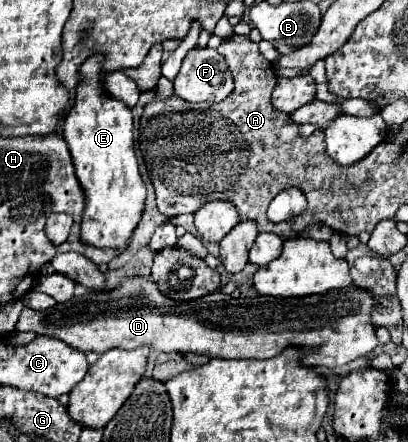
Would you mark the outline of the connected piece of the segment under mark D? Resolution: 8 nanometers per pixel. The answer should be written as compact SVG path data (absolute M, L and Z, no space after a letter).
M136 275L126 277L110 291L92 291L82 299L60 303L48 311L34 311L24 305L16 331L58 337L84 353L104 353L114 347L130 351L152 347L164 353L182 355L196 353L224 359L268 359L288 345L318 345L318 351L308 353L304 363L332 369L370 357L376 349L376 325L370 323L374 303L374 295L356 285L306 297L258 295L256 299L234 299L216 291L184 303L162 295L150 277Z

